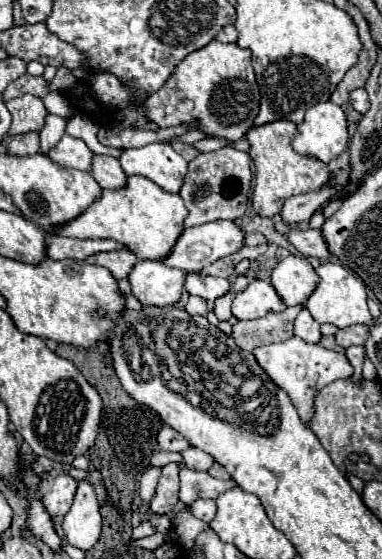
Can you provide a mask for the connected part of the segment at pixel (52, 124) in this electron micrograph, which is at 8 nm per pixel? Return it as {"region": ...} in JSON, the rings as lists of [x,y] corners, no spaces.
{"region":[[[47,115],[45,127],[41,129],[41,151],[47,153],[65,133],[69,117],[59,117],[59,115]]]}

